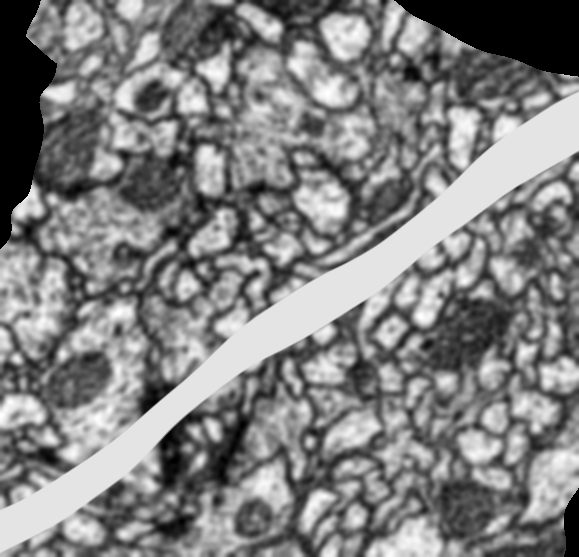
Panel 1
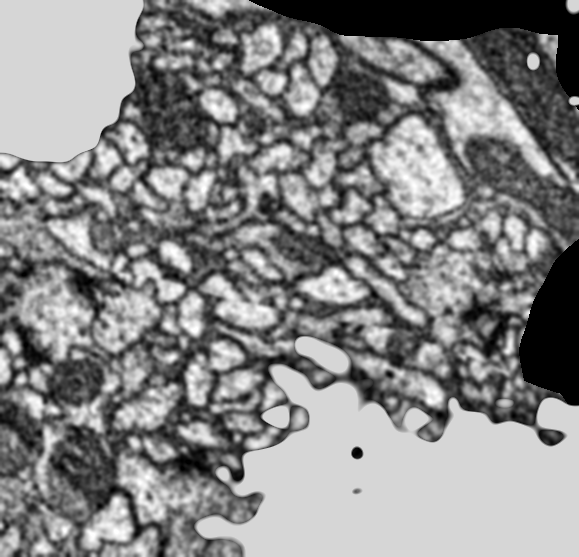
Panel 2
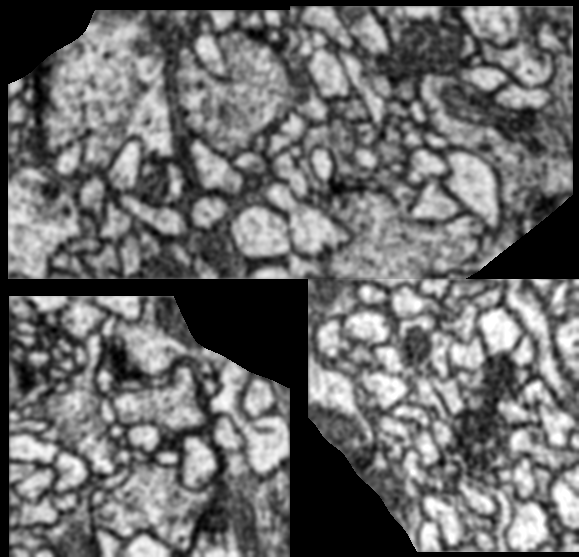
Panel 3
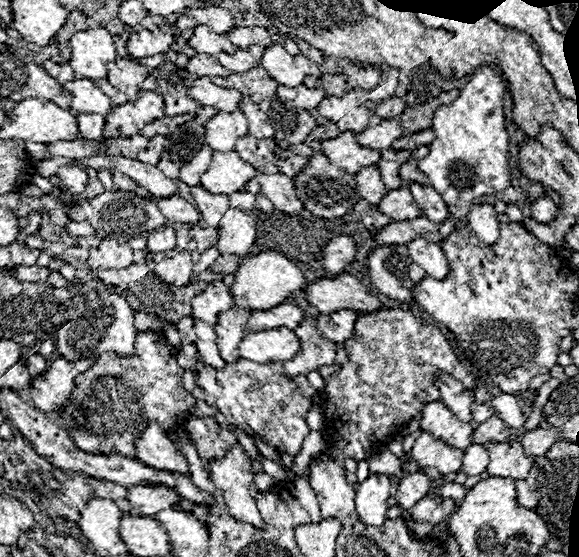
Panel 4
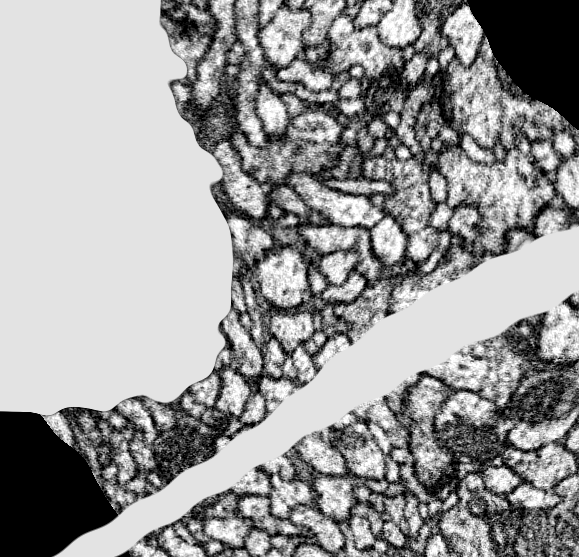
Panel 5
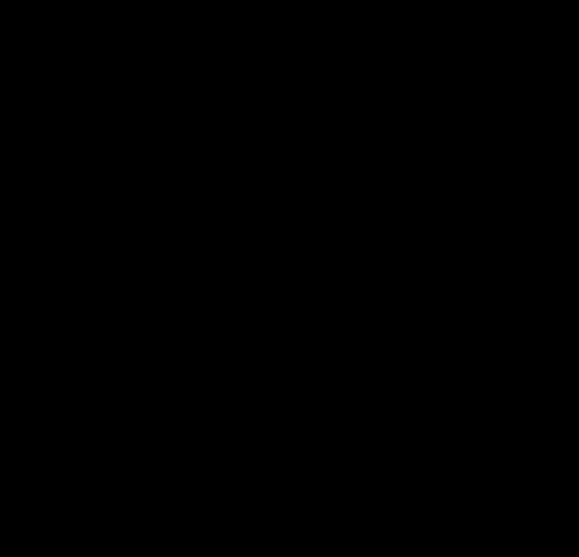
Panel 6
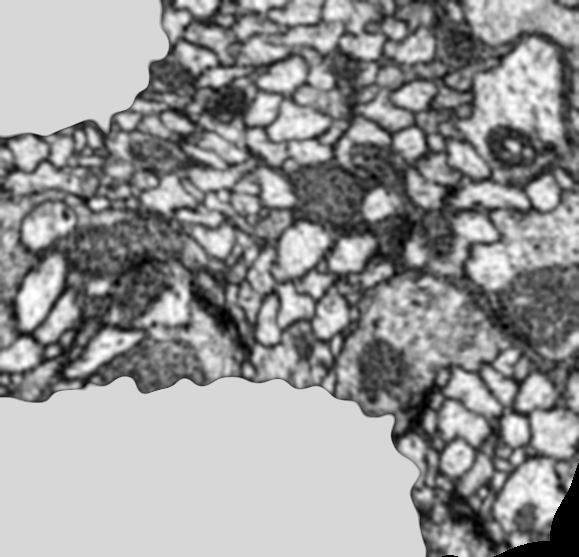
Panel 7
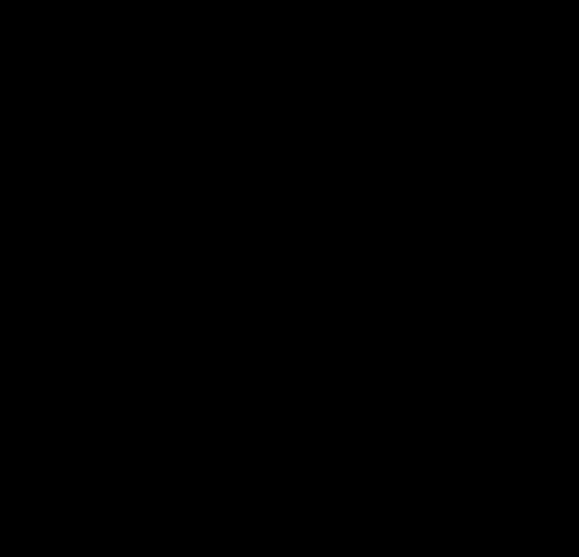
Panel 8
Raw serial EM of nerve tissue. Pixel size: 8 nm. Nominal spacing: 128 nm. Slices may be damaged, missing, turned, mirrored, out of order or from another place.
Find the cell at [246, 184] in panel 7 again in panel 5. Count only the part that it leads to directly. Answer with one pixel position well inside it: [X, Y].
[289, 370]

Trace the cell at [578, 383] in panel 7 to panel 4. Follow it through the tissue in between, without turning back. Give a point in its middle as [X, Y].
[537, 442]

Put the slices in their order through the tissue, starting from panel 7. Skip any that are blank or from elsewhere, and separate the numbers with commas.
7, 4, 3, 5, 2, 1

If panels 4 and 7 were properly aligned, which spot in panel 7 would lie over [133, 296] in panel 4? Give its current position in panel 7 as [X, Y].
[175, 263]

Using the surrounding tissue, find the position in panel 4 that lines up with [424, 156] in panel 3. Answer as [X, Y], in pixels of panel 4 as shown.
[4, 244]

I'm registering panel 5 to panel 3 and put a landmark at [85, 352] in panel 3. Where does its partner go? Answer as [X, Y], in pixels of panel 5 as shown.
[414, 100]

